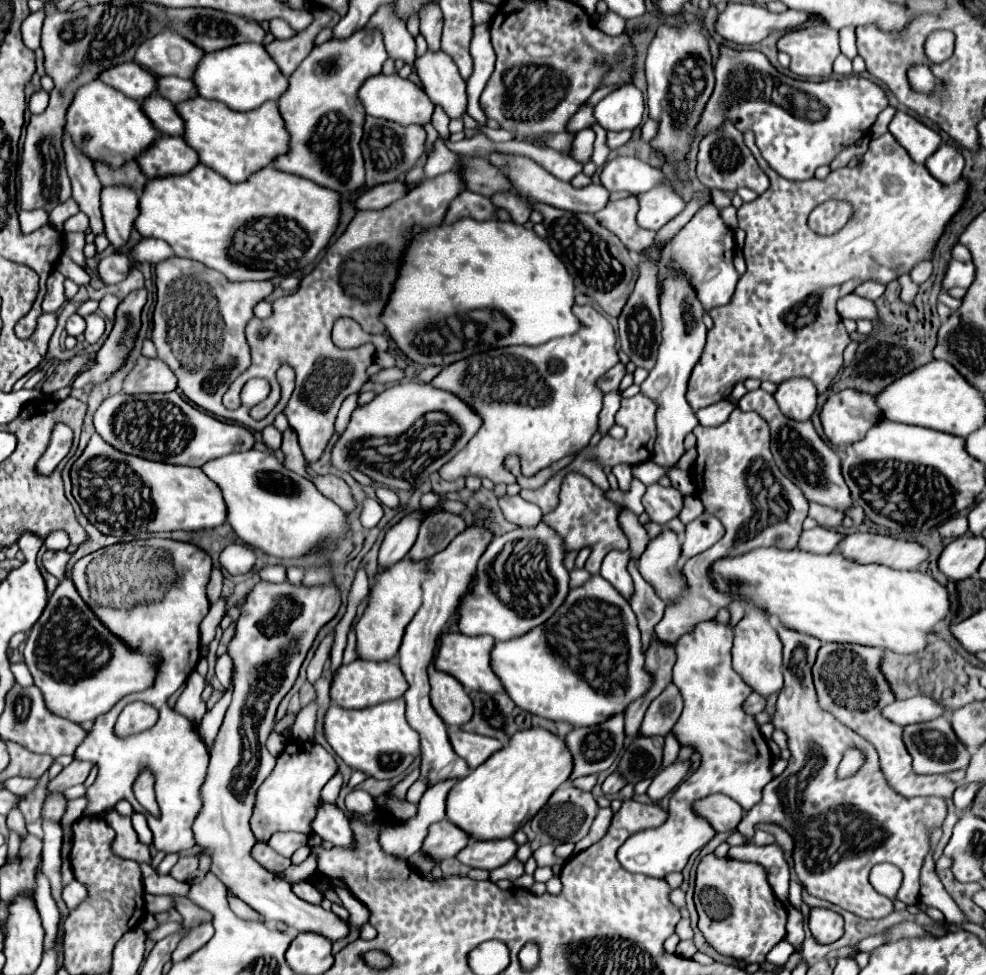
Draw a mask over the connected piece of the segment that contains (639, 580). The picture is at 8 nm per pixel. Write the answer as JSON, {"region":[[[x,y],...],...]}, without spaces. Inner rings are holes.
{"region":[[[634,562],[628,564],[628,572],[630,572],[630,576],[634,580],[634,588],[636,588],[636,592],[630,600],[630,606],[638,618],[638,628],[642,632],[642,648],[646,652],[652,642],[652,636],[654,636],[654,626],[664,616],[666,602],[660,600],[658,594],[654,592],[654,588],[640,576]]]}

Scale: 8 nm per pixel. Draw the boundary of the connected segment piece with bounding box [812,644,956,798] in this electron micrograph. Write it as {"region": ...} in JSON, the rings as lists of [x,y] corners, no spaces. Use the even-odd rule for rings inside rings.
{"region":[[[822,644],[816,664],[812,668],[814,684],[818,692],[818,702],[824,710],[832,712],[842,724],[852,728],[856,734],[866,738],[880,756],[880,768],[886,780],[896,788],[902,796],[944,796],[952,798],[956,784],[950,782],[944,774],[936,776],[920,776],[912,770],[912,758],[904,748],[902,730],[898,724],[884,720],[880,716],[882,708],[894,700],[892,692],[888,692],[888,684],[884,684],[884,676],[880,672],[870,674],[870,668],[878,668],[880,650],[860,644]]]}

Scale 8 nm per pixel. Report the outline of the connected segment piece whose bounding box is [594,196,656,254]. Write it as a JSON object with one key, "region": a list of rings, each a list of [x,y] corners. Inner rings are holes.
{"region":[[[634,196],[608,202],[600,212],[594,214],[594,218],[604,228],[614,232],[626,244],[626,248],[630,252],[636,252],[636,254],[646,250],[656,236],[654,232],[638,226],[638,222],[636,222],[636,198]]]}

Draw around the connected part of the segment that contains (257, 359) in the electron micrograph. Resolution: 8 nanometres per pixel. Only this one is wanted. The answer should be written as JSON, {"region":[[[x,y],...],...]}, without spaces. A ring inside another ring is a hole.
{"region":[[[446,172],[442,176],[436,176],[432,180],[424,180],[420,182],[414,190],[410,190],[404,198],[392,202],[388,208],[378,210],[378,212],[356,212],[356,216],[352,218],[352,222],[348,224],[348,228],[344,230],[344,234],[336,240],[336,244],[332,244],[326,252],[326,256],[320,260],[320,264],[306,276],[302,278],[298,290],[292,296],[282,296],[276,298],[272,302],[272,316],[266,320],[260,318],[252,318],[246,326],[246,340],[248,346],[252,350],[252,364],[248,366],[248,370],[238,376],[228,392],[224,394],[224,406],[226,408],[238,408],[240,406],[240,390],[242,386],[250,380],[250,378],[266,378],[272,382],[274,388],[274,376],[276,376],[276,368],[282,364],[288,364],[294,368],[296,372],[296,388],[294,394],[284,410],[290,428],[296,432],[300,448],[304,452],[304,458],[308,464],[316,462],[322,458],[326,444],[330,442],[332,434],[334,434],[334,418],[344,402],[344,398],[348,398],[350,394],[358,392],[366,380],[366,368],[374,362],[374,346],[372,344],[364,344],[358,348],[350,348],[350,350],[340,350],[334,346],[330,332],[334,322],[340,316],[348,316],[352,320],[356,320],[362,330],[370,332],[370,334],[384,334],[384,326],[380,324],[380,312],[384,310],[384,304],[390,296],[392,284],[398,276],[398,266],[402,260],[402,252],[406,248],[406,236],[410,232],[410,226],[420,224],[420,226],[436,226],[442,224],[444,220],[444,212],[448,210],[448,204],[452,202],[452,196],[456,196],[456,192],[460,192],[464,186],[460,184],[460,180],[456,180],[456,172]],[[260,328],[268,328],[270,334],[264,340],[258,340],[258,332]]]}

